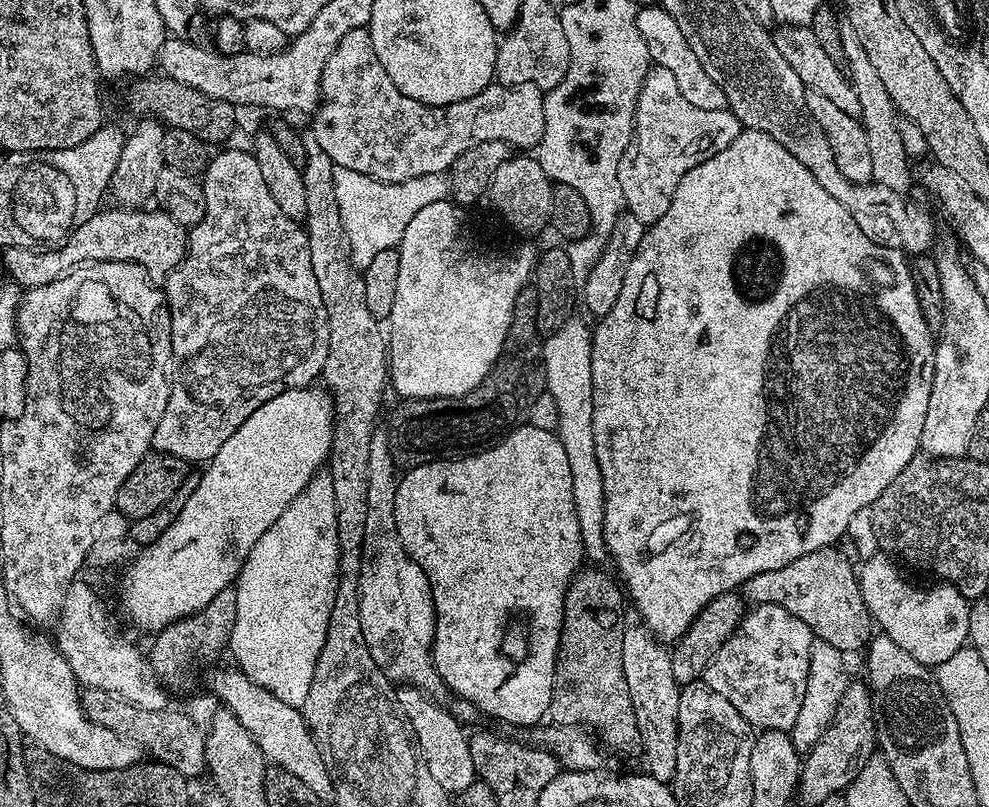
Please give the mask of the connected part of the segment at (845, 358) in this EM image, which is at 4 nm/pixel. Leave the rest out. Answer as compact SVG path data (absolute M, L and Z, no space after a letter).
M744 128L726 146L726 150L718 150L714 158L706 158L682 182L678 182L678 190L674 190L674 198L666 214L658 218L658 222L647 225L642 242L634 254L634 262L626 270L626 279L622 281L622 291L618 293L618 302L614 302L614 310L610 314L599 317L592 334L592 393L594 394L594 450L598 450L598 466L602 466L602 478L606 490L606 546L611 563L616 563L620 571L619 579L622 581L623 591L627 599L640 611L639 619L649 628L661 642L675 642L686 634L688 627L698 618L698 614L714 598L718 598L727 592L736 592L743 589L747 580L754 578L756 574L766 574L766 570L782 570L782 566L790 566L794 558L802 558L802 554L810 554L814 550L831 548L837 543L839 536L843 537L850 526L850 518L858 514L858 510L871 508L873 502L906 470L906 466L920 452L920 439L922 438L922 422L926 422L926 406L930 406L930 390L934 382L934 358L936 357L936 340L934 333L926 326L926 318L922 318L922 306L918 306L918 294L914 294L914 282L908 269L909 261L901 249L891 246L883 248L875 244L866 233L863 232L861 221L838 202L833 196L814 178L810 170L782 142L774 142L770 134L762 134L758 130Z

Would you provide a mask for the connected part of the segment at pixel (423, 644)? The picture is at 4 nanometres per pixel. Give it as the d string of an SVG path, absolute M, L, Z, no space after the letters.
M377 430L370 440L370 483L366 485L366 534L360 551L360 625L370 650L370 658L387 680L396 686L416 688L433 698L447 697L448 687L442 682L432 661L432 643L436 637L436 607L432 587L418 562L410 558L402 538L398 538L398 522L394 522L394 494L398 483L397 465L388 448L387 431Z

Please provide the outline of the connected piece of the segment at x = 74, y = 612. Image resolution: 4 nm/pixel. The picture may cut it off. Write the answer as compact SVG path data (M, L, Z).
M83 578L73 580L65 590L64 605L60 608L55 628L54 644L76 675L77 685L108 692L142 710L165 710L169 707L169 689L157 681L145 653L143 656L134 645L116 637L115 630L108 625L103 602Z

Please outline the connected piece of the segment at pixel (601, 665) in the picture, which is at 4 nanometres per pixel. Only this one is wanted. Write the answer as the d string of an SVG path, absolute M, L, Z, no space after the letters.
M581 567L572 577L570 586L566 590L548 716L557 724L583 726L591 730L598 740L600 735L601 745L604 743L606 747L613 748L616 752L632 752L640 748L640 735L638 718L634 718L634 706L630 702L630 686L626 686L626 674L622 674L622 642L625 625L620 622L620 611L623 610L624 604L626 608L626 596L621 585L615 579L612 581L600 568L603 567Z

